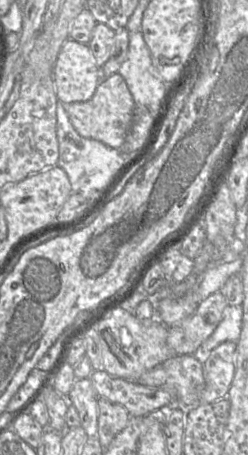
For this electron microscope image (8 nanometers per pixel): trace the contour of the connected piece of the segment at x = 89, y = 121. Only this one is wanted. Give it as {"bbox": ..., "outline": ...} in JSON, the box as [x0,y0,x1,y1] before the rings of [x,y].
{"bbox":[63,73,136,149],"outline":[[[119,73],[101,82],[90,100],[63,105],[73,127],[81,136],[98,140],[114,149],[119,149],[125,142],[136,106],[125,79]]]}

